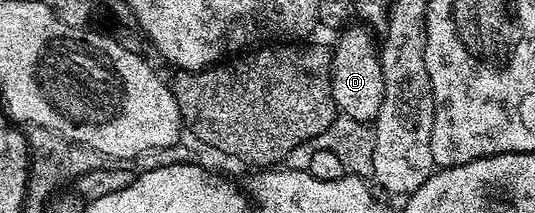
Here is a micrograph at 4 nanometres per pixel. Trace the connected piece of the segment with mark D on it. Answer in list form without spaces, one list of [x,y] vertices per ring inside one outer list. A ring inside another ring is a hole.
[[[351,25],[342,32],[343,35],[333,46],[333,58],[331,60],[331,88],[335,106],[344,116],[363,124],[374,124],[379,116],[381,101],[385,93],[385,81],[381,73],[381,61],[379,60],[380,48],[377,39],[366,26]]]

